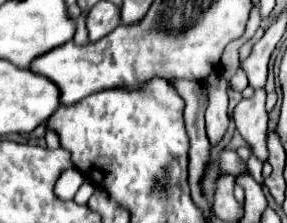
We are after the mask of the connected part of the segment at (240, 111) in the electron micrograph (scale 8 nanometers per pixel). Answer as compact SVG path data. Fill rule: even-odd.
M265 88L255 90L253 98L241 100L235 110L233 118L237 124L239 134L251 146L253 156L261 162L267 162L267 110L265 110Z

